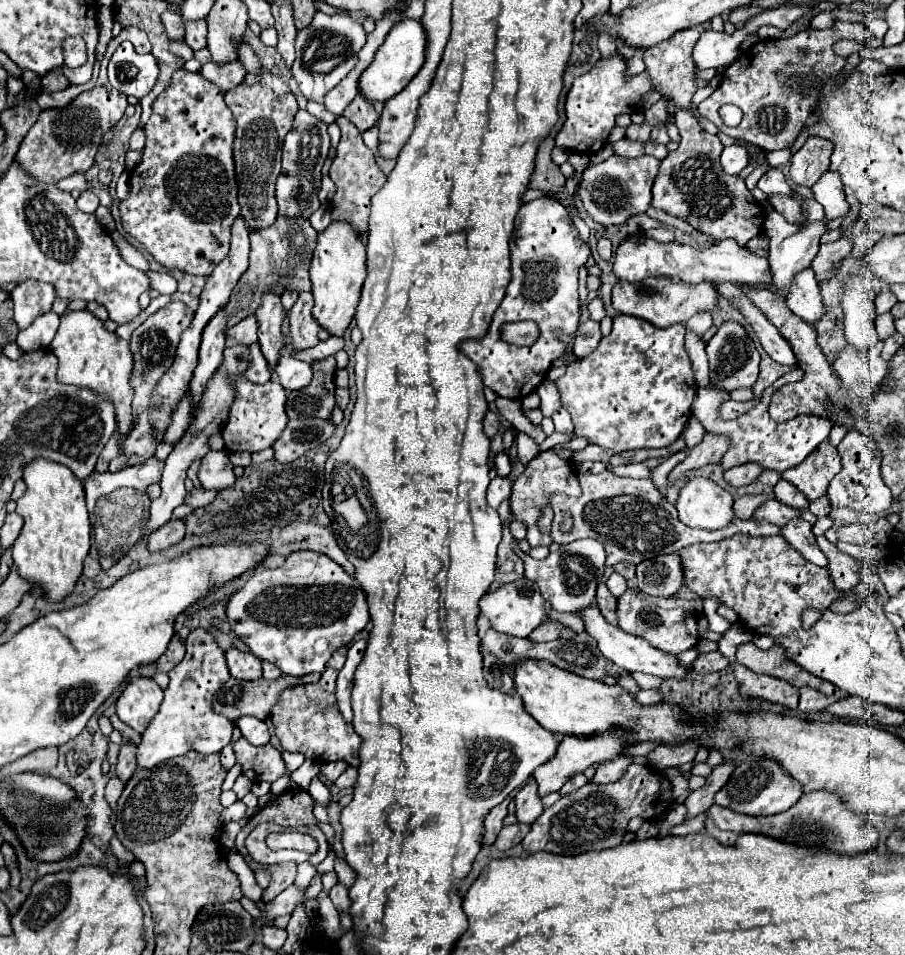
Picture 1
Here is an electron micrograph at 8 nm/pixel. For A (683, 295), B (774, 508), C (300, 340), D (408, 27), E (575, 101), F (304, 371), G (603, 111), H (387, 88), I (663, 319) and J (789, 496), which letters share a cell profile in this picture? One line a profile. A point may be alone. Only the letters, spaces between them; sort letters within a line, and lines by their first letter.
A I
B
C
D H
E G
F
J

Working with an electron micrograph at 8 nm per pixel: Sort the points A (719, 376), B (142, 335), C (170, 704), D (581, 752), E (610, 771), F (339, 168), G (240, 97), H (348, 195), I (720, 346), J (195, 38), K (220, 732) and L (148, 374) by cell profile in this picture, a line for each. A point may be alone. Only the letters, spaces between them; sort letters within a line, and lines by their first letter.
A I
B L
C K
D
E
F H
G
J

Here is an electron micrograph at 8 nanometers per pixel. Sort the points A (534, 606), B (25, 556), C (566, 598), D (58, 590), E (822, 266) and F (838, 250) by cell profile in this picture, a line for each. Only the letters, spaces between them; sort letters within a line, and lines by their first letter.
A
B D
C
E F

